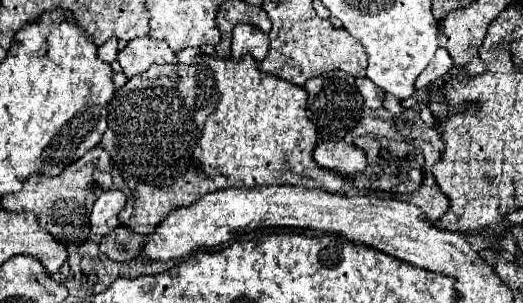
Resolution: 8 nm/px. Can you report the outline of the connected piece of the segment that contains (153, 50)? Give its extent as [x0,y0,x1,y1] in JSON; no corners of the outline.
[117,37,177,77]

